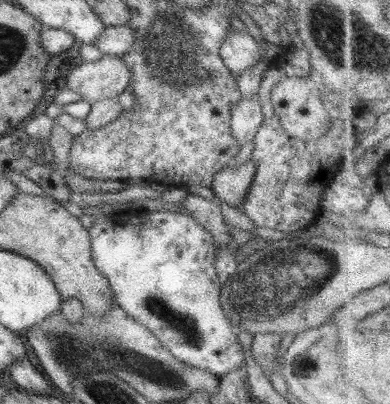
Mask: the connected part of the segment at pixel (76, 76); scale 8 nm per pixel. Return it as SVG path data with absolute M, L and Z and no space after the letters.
M103 55L99 61L86 62L71 70L67 86L81 95L80 100L90 104L114 98L126 91L132 71L114 55Z

